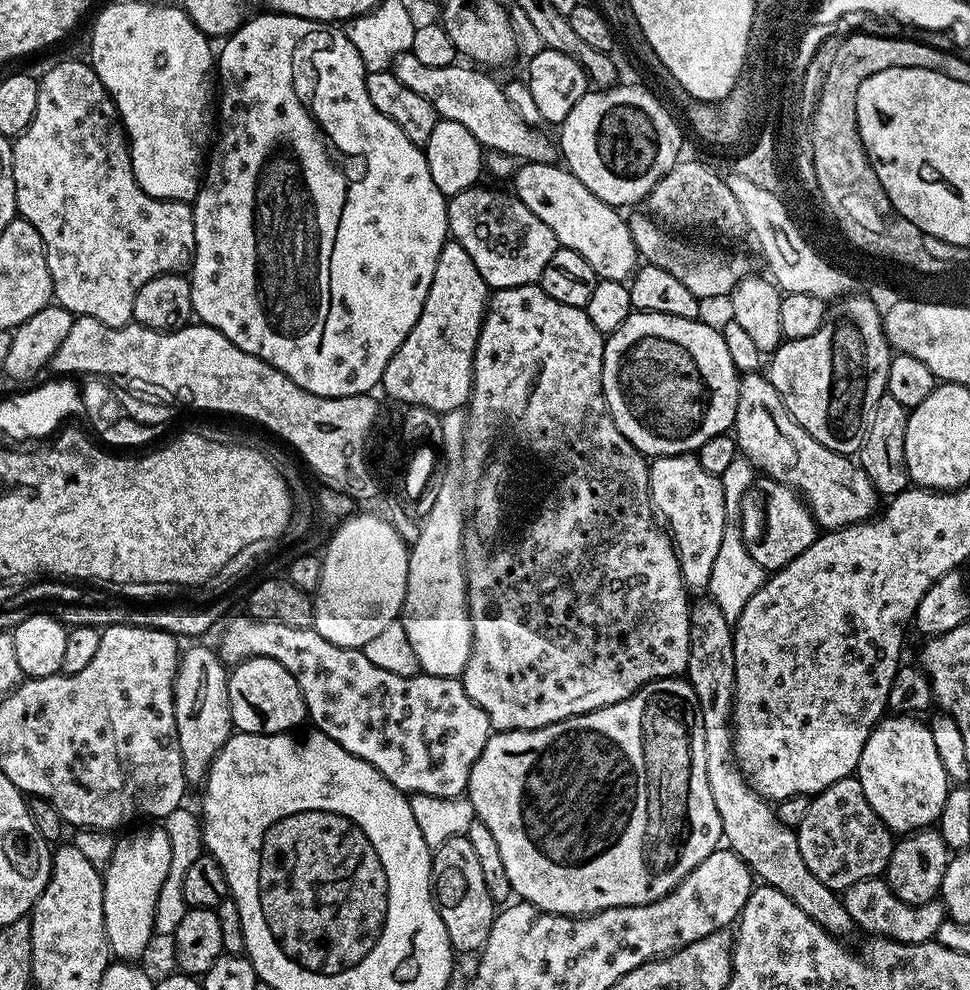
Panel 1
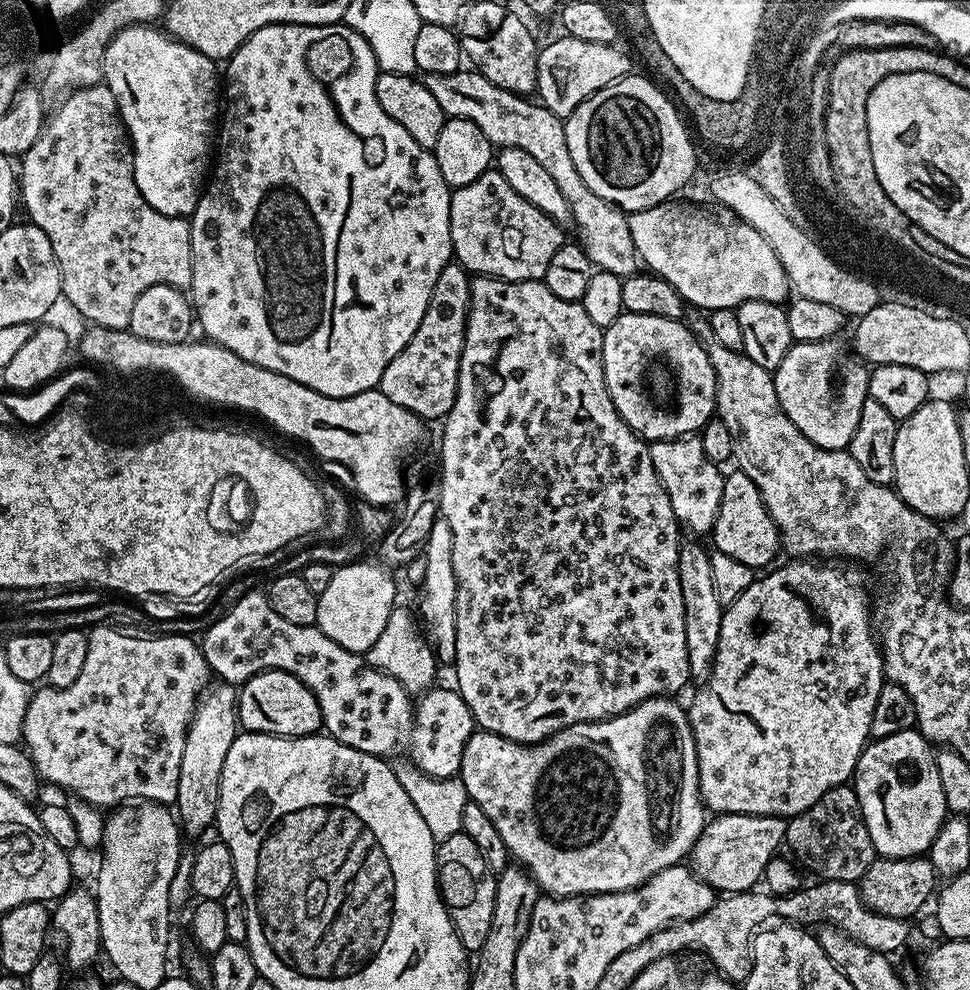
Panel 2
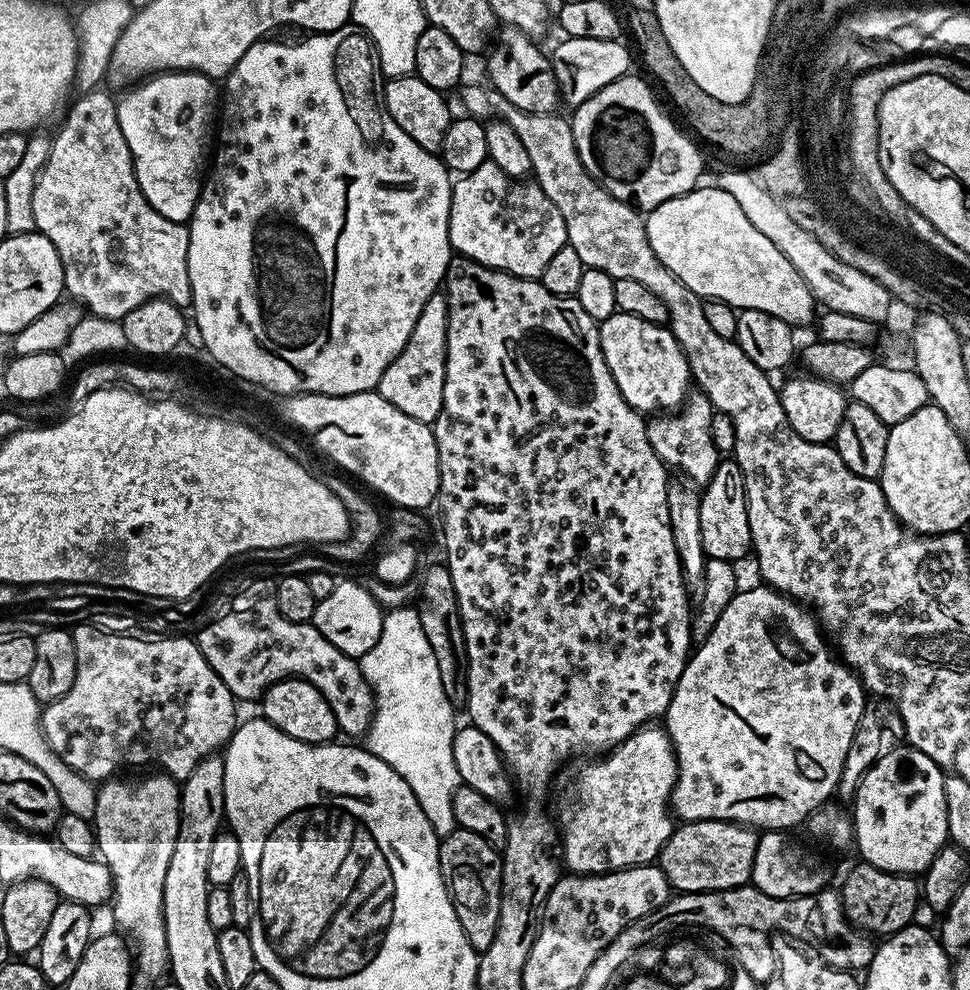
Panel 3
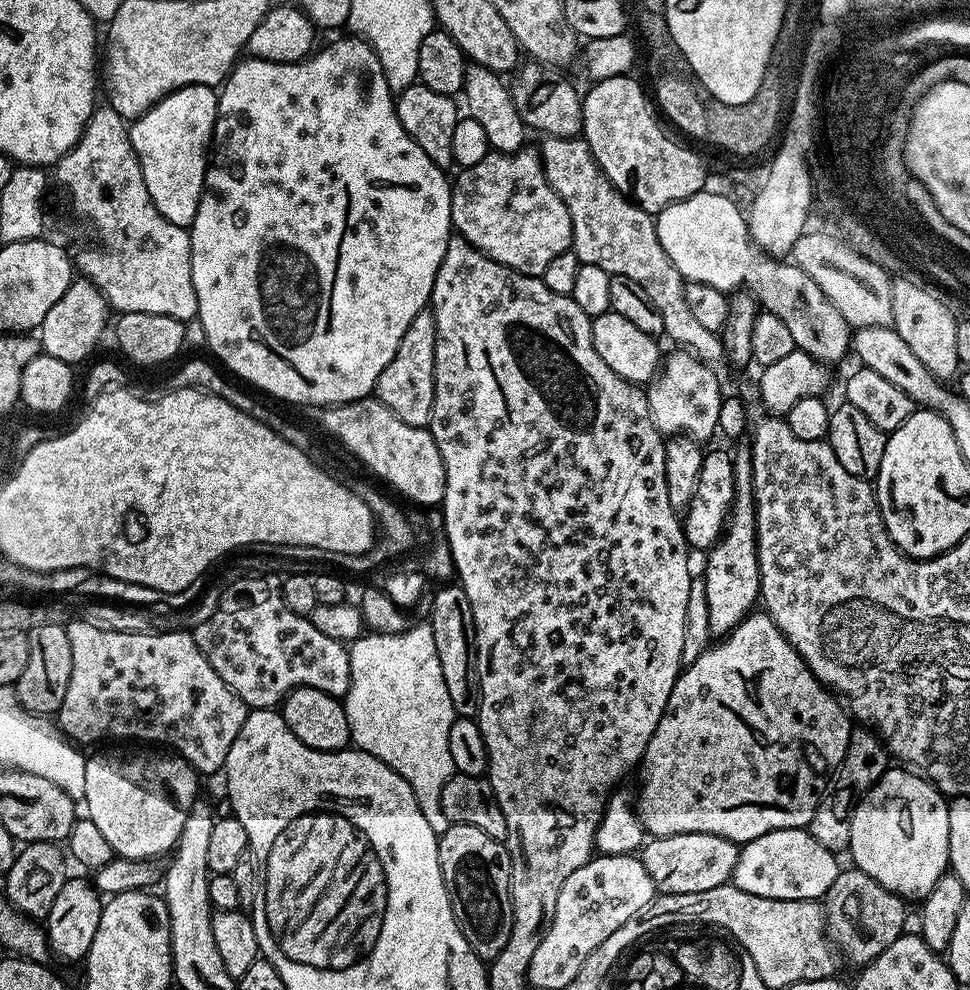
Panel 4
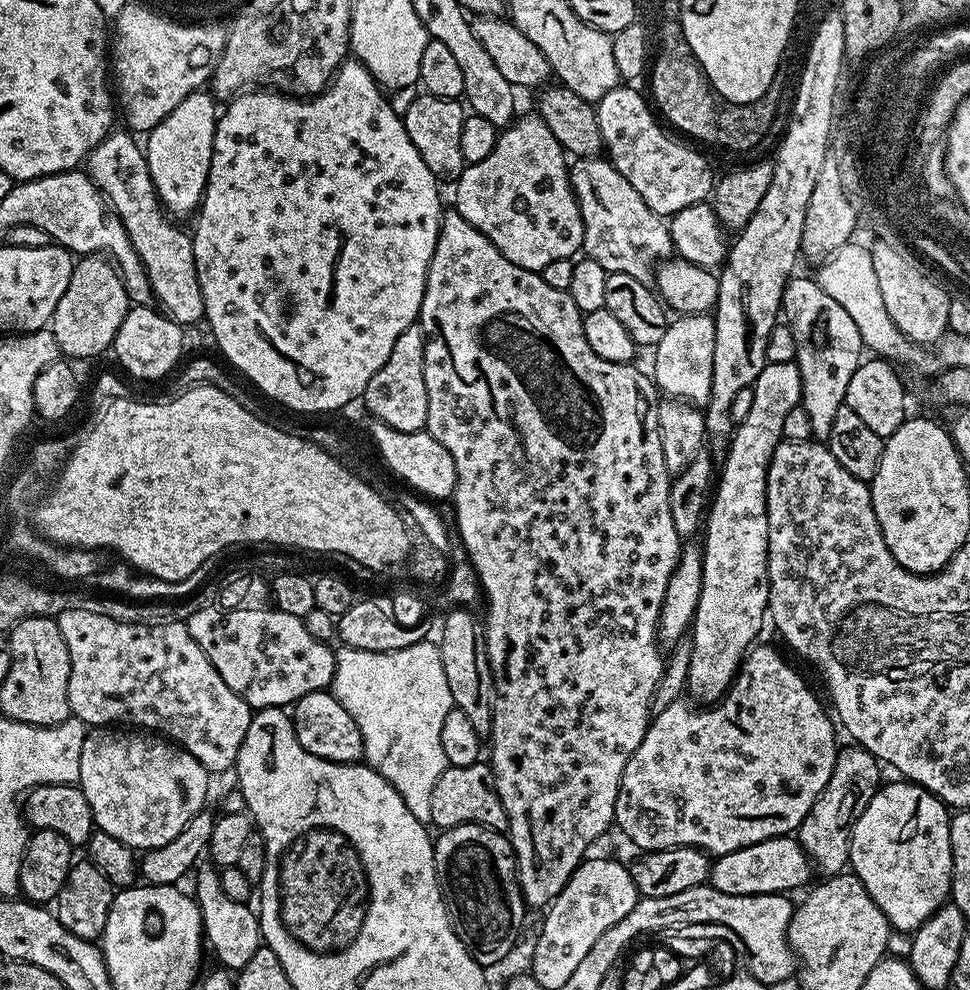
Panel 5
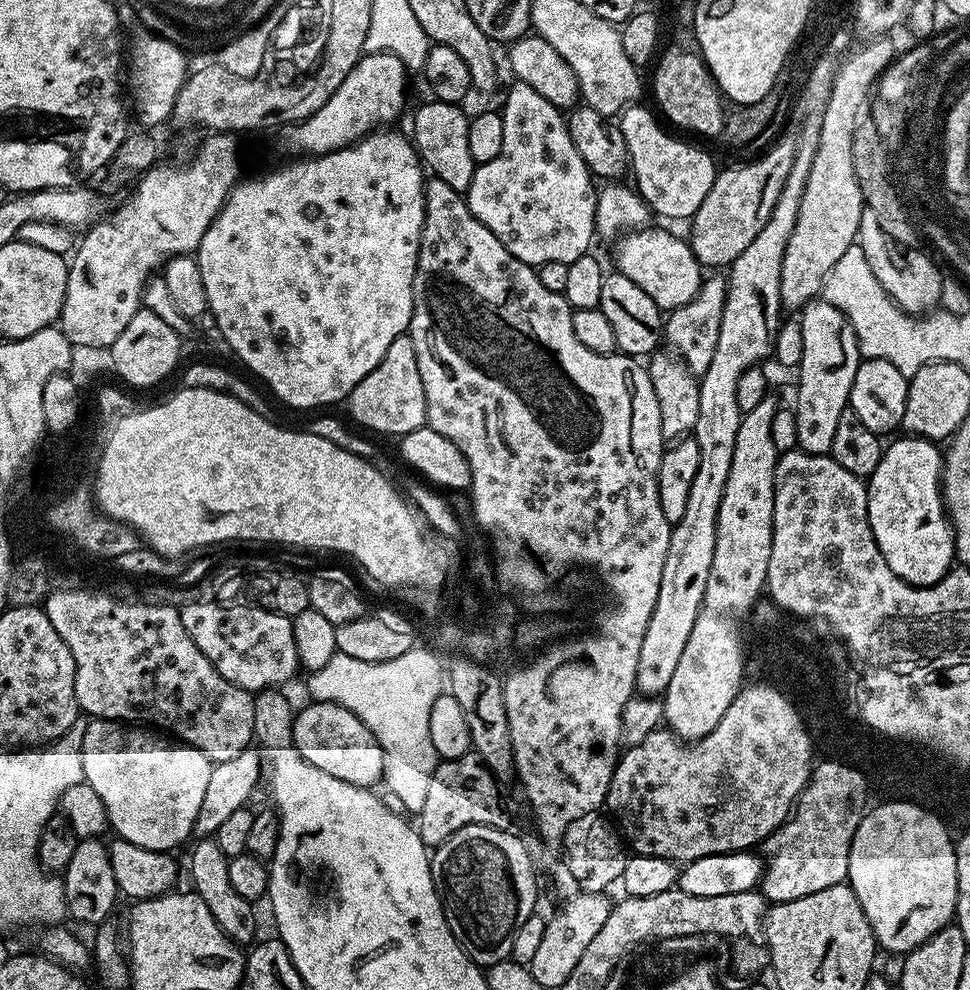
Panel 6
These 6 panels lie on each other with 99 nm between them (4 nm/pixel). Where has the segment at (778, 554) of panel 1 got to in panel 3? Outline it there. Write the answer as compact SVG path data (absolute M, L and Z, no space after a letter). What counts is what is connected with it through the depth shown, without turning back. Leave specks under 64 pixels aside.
M721 459L710 482L703 487L700 493L698 514L702 525L702 546L706 550L709 560L737 562L736 560L740 560L744 555L752 552L744 475L736 465L735 459Z

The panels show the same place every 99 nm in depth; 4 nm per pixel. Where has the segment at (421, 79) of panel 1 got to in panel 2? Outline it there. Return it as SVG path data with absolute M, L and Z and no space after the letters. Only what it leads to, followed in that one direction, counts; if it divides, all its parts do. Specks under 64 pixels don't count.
M461 70L443 76L434 74L423 77L426 90L434 94L438 106L442 106L445 117L466 118L486 134L488 141L497 149L521 148L526 150L540 163L546 174L554 178L558 190L562 190L562 198L566 198L571 223L576 223L580 231L578 243L584 249L590 262L602 272L609 272L618 277L632 276L638 271L638 257L634 238L630 238L630 226L627 215L616 205L598 198L586 182L582 182L582 174L578 174L578 166L574 166L574 158L570 158L570 149L566 146L566 130L564 120L546 110L543 104L533 102L523 95L491 84L479 70Z

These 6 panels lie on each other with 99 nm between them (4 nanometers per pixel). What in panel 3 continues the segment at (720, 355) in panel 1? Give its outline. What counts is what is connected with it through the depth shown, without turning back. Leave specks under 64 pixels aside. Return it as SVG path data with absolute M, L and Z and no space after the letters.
M619 310L610 318L599 321L599 326L602 354L624 401L641 414L679 409L690 391L692 371L671 328L646 322L646 318L634 318L634 314Z

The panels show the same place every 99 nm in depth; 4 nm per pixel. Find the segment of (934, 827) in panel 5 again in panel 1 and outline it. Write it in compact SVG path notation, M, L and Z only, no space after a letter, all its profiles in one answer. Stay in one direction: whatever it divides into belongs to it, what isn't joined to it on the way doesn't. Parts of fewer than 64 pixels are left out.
M895 714L881 719L880 723L873 728L870 738L866 738L862 758L854 773L865 790L866 802L874 806L874 814L878 814L880 821L893 834L919 832L922 828L935 825L942 814L942 806L946 802L946 794L950 787L946 770L942 766L942 761L938 759L938 750L934 746L934 734L931 727L920 720L923 719Z

